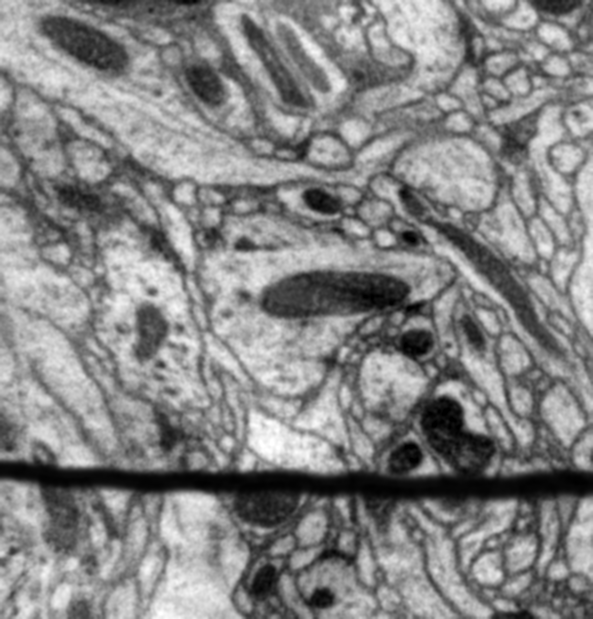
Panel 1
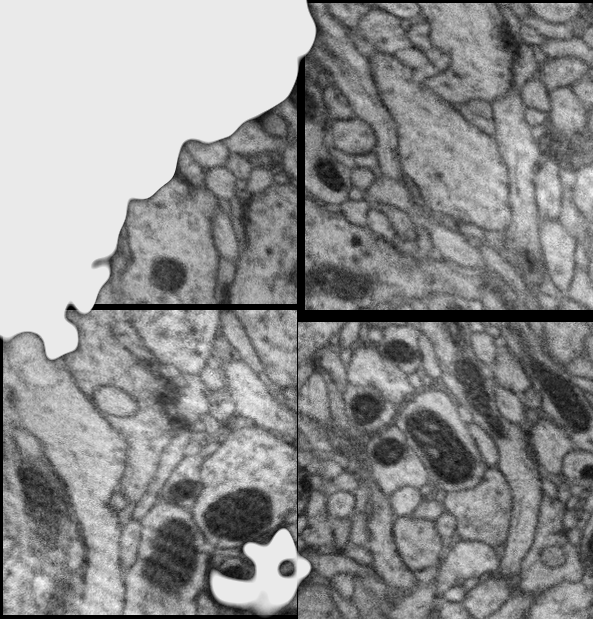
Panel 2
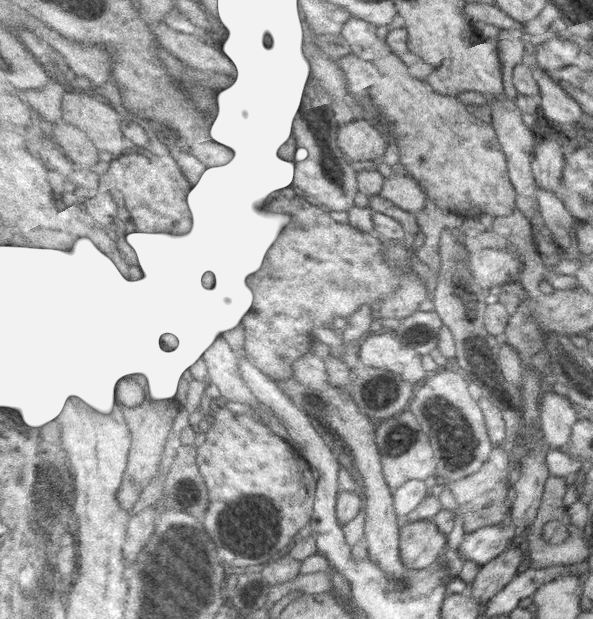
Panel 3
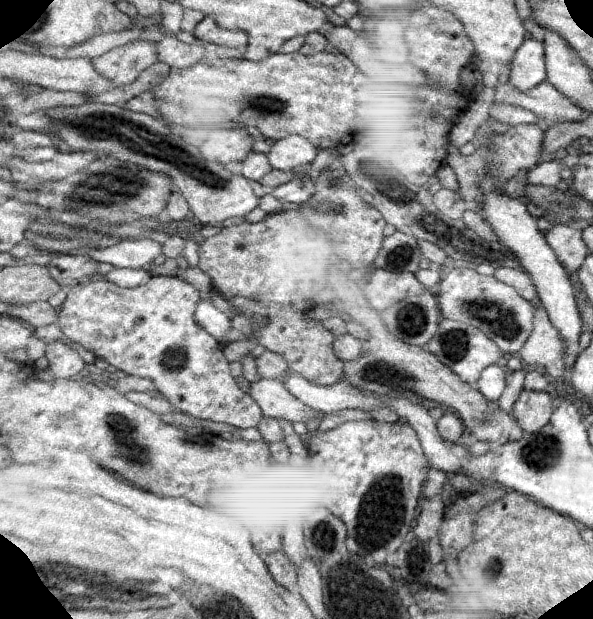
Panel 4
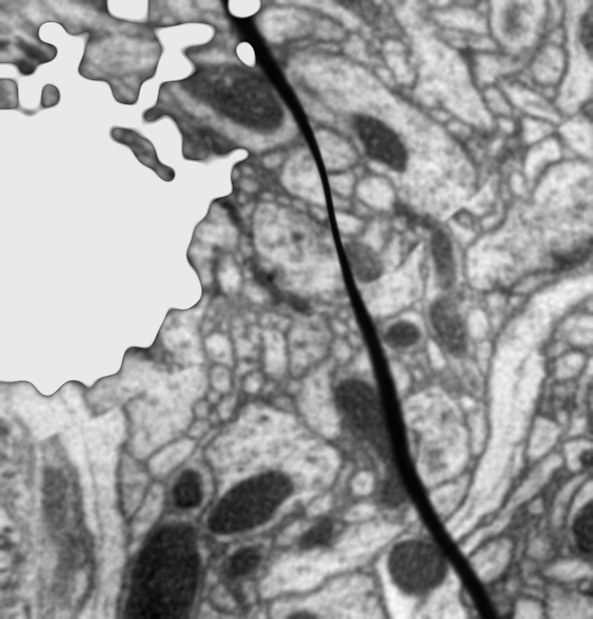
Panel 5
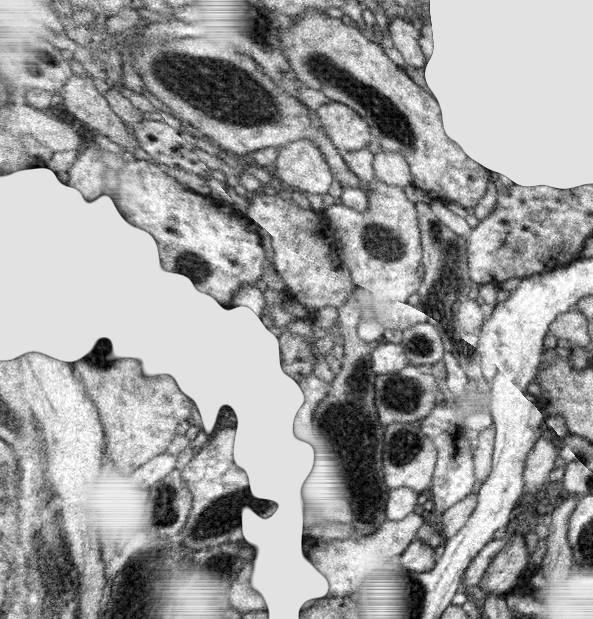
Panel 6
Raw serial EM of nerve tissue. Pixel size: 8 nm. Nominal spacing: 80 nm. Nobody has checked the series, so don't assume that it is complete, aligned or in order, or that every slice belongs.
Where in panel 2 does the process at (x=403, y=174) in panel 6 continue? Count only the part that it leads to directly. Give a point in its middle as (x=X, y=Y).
(x=385, y=190)

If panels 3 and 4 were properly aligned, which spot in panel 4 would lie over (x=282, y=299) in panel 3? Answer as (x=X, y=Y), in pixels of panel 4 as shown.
(x=281, y=313)

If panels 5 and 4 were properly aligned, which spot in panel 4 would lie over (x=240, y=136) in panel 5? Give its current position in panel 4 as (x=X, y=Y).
(x=137, y=218)

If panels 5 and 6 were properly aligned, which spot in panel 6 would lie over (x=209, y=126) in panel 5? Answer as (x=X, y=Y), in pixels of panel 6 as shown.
(x=191, y=117)

